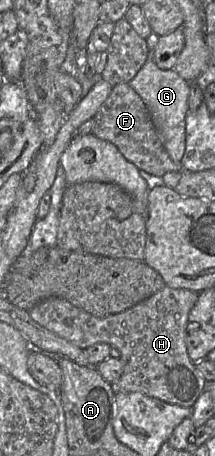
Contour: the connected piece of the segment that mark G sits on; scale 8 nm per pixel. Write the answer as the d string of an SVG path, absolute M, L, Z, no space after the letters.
M152 32L146 40L149 46L147 60L136 76L129 82L131 88L146 105L157 134L171 159L180 163L186 149L186 115L188 113L189 83L174 70L161 70L154 62L154 48L159 36Z

